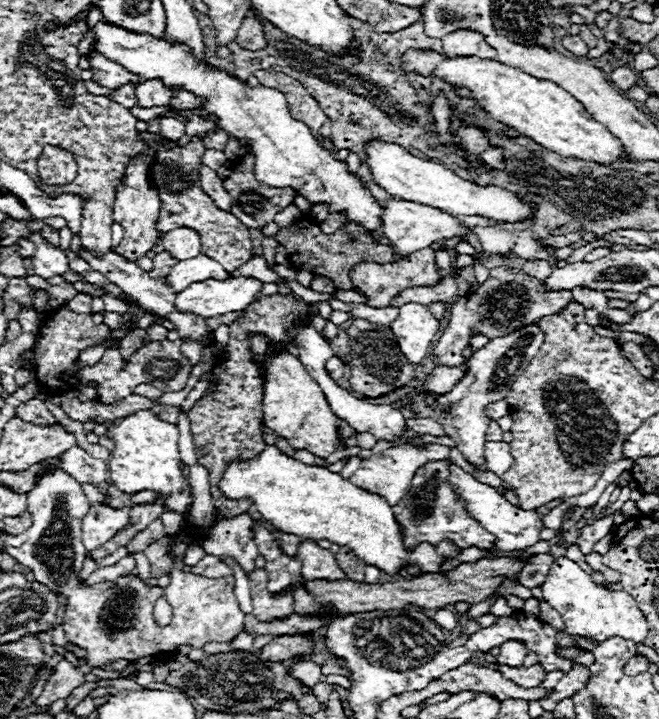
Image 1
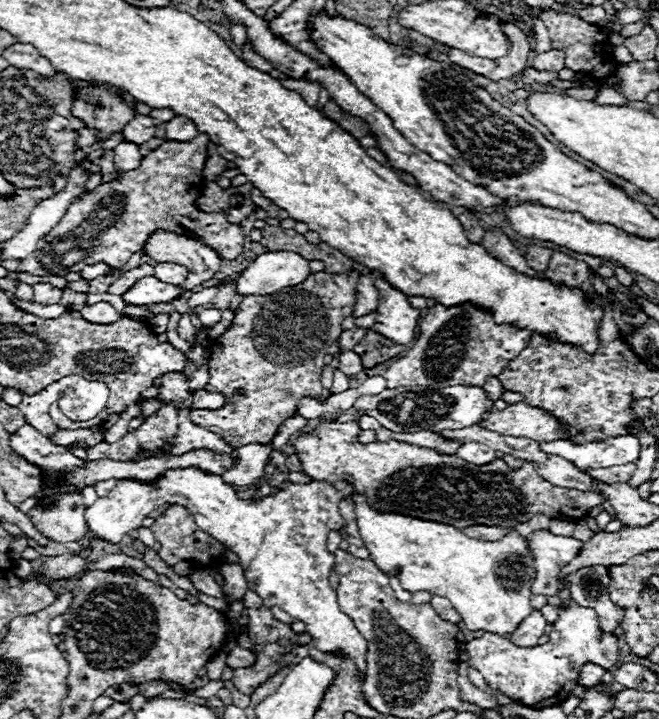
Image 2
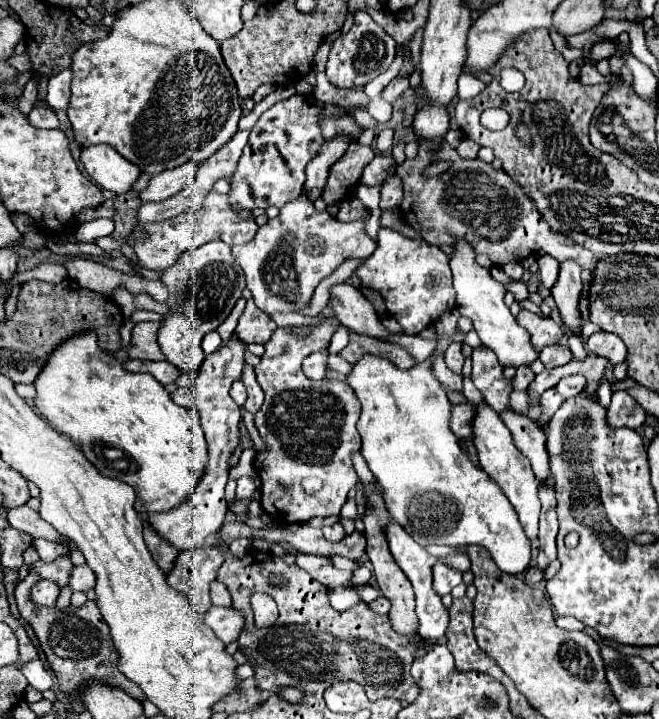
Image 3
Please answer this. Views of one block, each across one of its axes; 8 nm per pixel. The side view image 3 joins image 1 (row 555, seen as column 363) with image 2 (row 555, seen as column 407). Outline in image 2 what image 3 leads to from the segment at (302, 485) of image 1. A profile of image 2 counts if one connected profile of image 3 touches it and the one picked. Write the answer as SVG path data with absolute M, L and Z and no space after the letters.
M354 494L352 500L354 500L358 532L360 532L360 538L364 540L364 546L370 552L370 560L388 576L396 576L402 588L408 592L426 590L426 592L448 598L458 610L458 614L462 616L462 622L470 632L482 630L482 632L494 632L494 634L510 634L534 610L530 606L530 596L532 596L530 588L536 578L534 558L530 554L526 540L520 534L512 532L496 542L474 540L448 524L420 520L420 518L394 514L394 512L372 510L364 494Z

